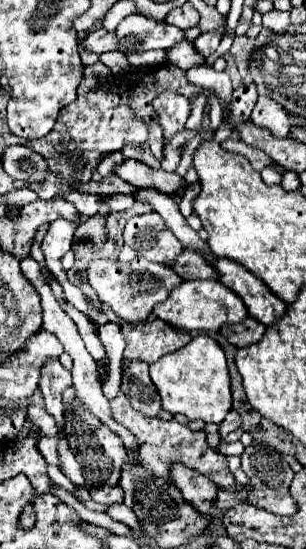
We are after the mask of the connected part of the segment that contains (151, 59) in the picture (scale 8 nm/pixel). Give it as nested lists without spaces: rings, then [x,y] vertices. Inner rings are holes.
[[[144,51],[144,55],[130,55],[128,63],[142,67],[142,65],[162,65],[166,61],[166,51]]]

